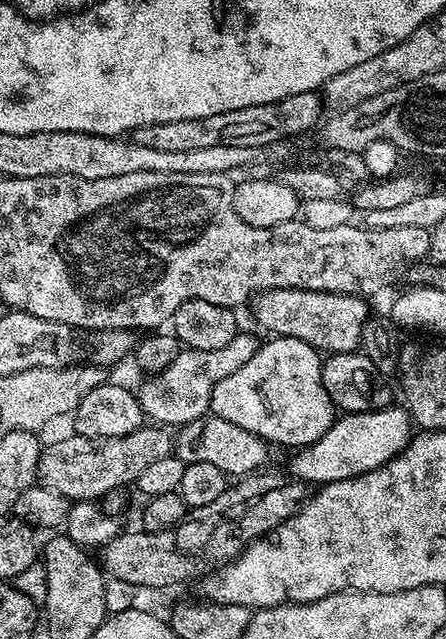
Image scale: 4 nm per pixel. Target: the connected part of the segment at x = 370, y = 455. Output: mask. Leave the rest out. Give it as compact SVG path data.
M403 406L385 407L383 411L367 411L357 415L345 414L337 418L318 441L309 447L299 448L288 463L287 474L305 484L323 485L358 477L362 473L377 471L386 461L390 461L403 451L410 438L410 416Z

